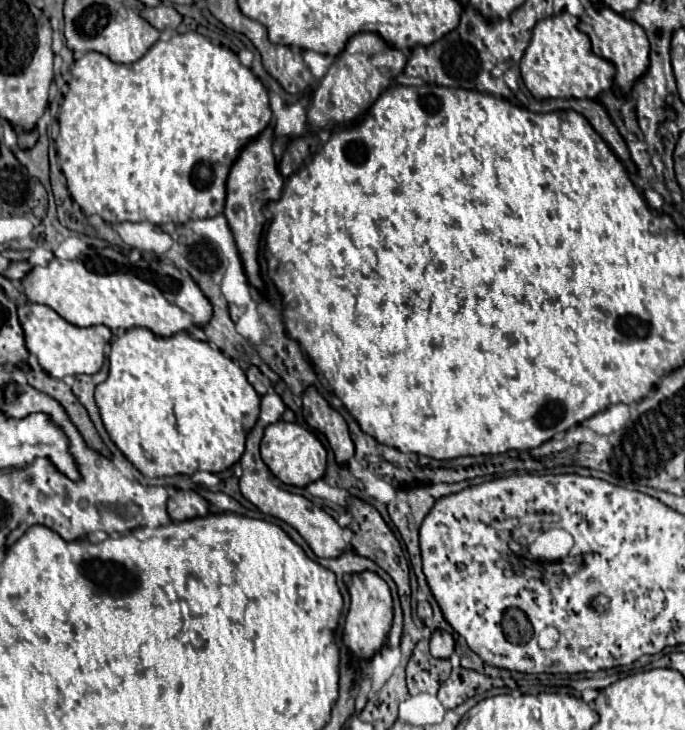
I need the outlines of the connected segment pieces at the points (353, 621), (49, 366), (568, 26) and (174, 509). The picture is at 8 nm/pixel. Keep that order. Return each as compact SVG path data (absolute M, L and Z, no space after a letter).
M365 570L351 576L349 594L351 594L351 606L345 618L345 644L351 650L351 654L355 654L357 662L361 662L371 658L387 642L387 634L393 618L391 592L381 576Z
M27 302L17 308L19 322L25 334L25 346L31 354L37 356L43 370L53 378L77 376L77 374L97 374L105 360L105 346L111 340L111 330L107 326L89 326L79 328L63 320L53 308Z
M561 12L541 20L533 28L531 42L521 58L521 76L527 90L535 98L597 98L601 92L611 90L615 66L593 54L589 38L577 30L577 16Z
M177 492L167 500L167 514L171 520L189 520L209 514L209 504L197 492Z

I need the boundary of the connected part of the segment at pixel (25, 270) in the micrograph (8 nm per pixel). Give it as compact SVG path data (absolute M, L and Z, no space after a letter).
M11 262L5 276L11 280L23 280L31 270L33 270L33 266L29 262Z

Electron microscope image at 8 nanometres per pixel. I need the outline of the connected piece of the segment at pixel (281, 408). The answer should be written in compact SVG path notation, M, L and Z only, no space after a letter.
M267 392L263 398L261 398L261 414L259 414L259 420L257 424L253 426L253 430L249 432L247 436L247 448L245 448L245 454L241 456L241 468L243 468L243 476L239 480L239 488L241 488L241 494L251 502L255 504L263 514L269 514L269 516L275 516L287 524L291 524L303 538L305 542L311 546L311 550L315 552L315 556L319 558L335 558L339 556L345 548L347 548L347 542L343 538L343 528L317 504L313 504L311 500L307 500L305 496L301 494L293 494L293 492L287 492L283 490L271 476L269 468L265 466L265 462L261 460L259 456L259 442L263 438L263 432L269 424L275 424L281 420L281 414L285 412L285 404L281 402L281 398L275 394L275 392Z

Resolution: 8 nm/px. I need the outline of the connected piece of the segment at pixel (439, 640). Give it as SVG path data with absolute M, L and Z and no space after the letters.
M435 630L431 634L431 654L435 658L449 658L453 652L453 646L455 646L455 640L449 632Z

